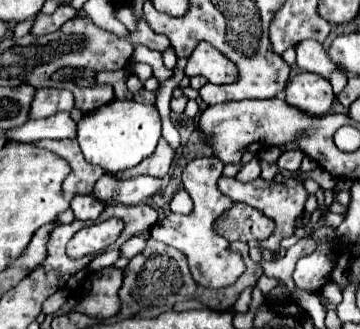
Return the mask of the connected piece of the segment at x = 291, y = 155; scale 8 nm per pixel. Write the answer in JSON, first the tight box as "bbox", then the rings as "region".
{"bbox":[277,150,303,172],"region":[[[283,150],[279,160],[277,160],[277,166],[279,166],[279,170],[295,172],[295,170],[299,170],[301,160],[303,160],[303,152],[301,150]]]}

